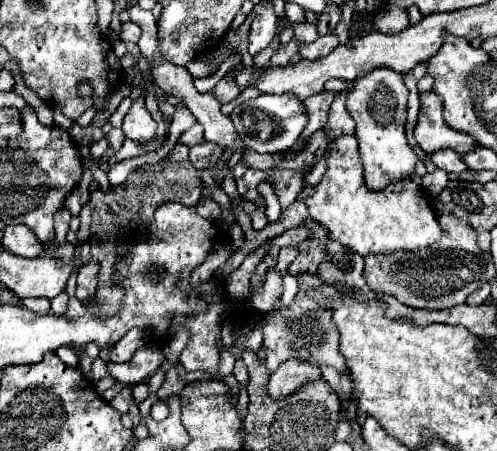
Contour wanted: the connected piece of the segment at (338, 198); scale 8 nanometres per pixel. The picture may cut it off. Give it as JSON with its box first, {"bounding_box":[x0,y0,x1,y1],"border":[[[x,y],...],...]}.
{"bounding_box":[305,136,443,254],"border":[[[339,136],[327,146],[327,170],[317,190],[305,198],[309,214],[321,226],[329,230],[329,238],[337,240],[357,254],[381,254],[393,250],[417,250],[437,242],[443,236],[443,228],[437,222],[435,210],[429,198],[413,180],[397,182],[387,190],[367,190],[363,186],[363,166],[359,162],[359,150],[355,136]]]}

